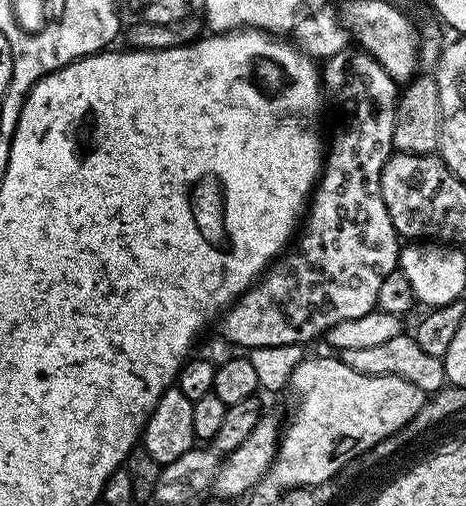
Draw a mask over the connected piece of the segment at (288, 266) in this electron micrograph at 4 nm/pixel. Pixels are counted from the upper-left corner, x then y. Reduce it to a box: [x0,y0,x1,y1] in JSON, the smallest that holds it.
[221,50,400,349]

